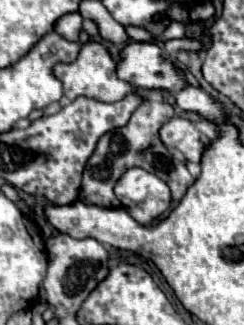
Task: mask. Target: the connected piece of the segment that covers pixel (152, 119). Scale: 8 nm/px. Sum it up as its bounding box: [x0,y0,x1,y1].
[80,100,194,208]

